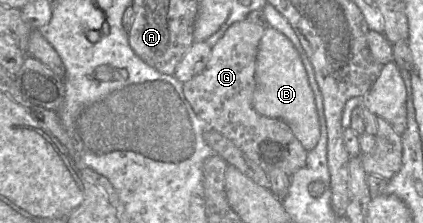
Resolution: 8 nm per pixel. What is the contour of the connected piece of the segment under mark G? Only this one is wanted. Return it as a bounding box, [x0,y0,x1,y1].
[183,19,308,177]

